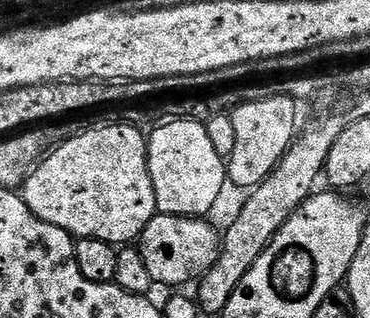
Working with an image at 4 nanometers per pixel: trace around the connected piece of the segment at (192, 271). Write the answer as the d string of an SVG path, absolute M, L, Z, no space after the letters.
M161 213L154 215L152 221L148 221L148 225L140 236L140 250L146 261L146 268L155 280L162 282L163 279L166 283L186 283L189 279L197 280L212 270L218 260L220 231L206 222L210 221L193 215L163 215Z

